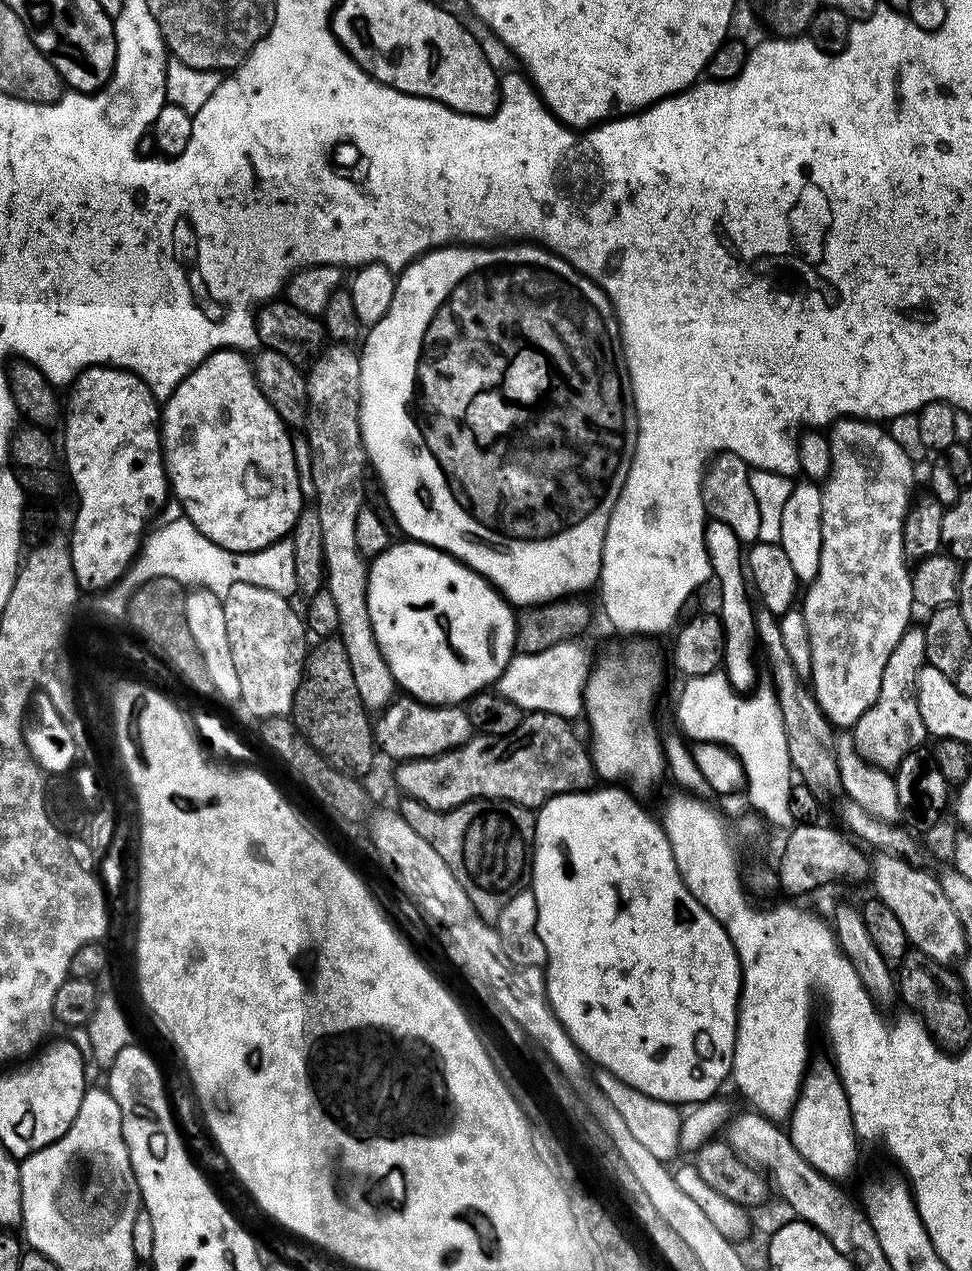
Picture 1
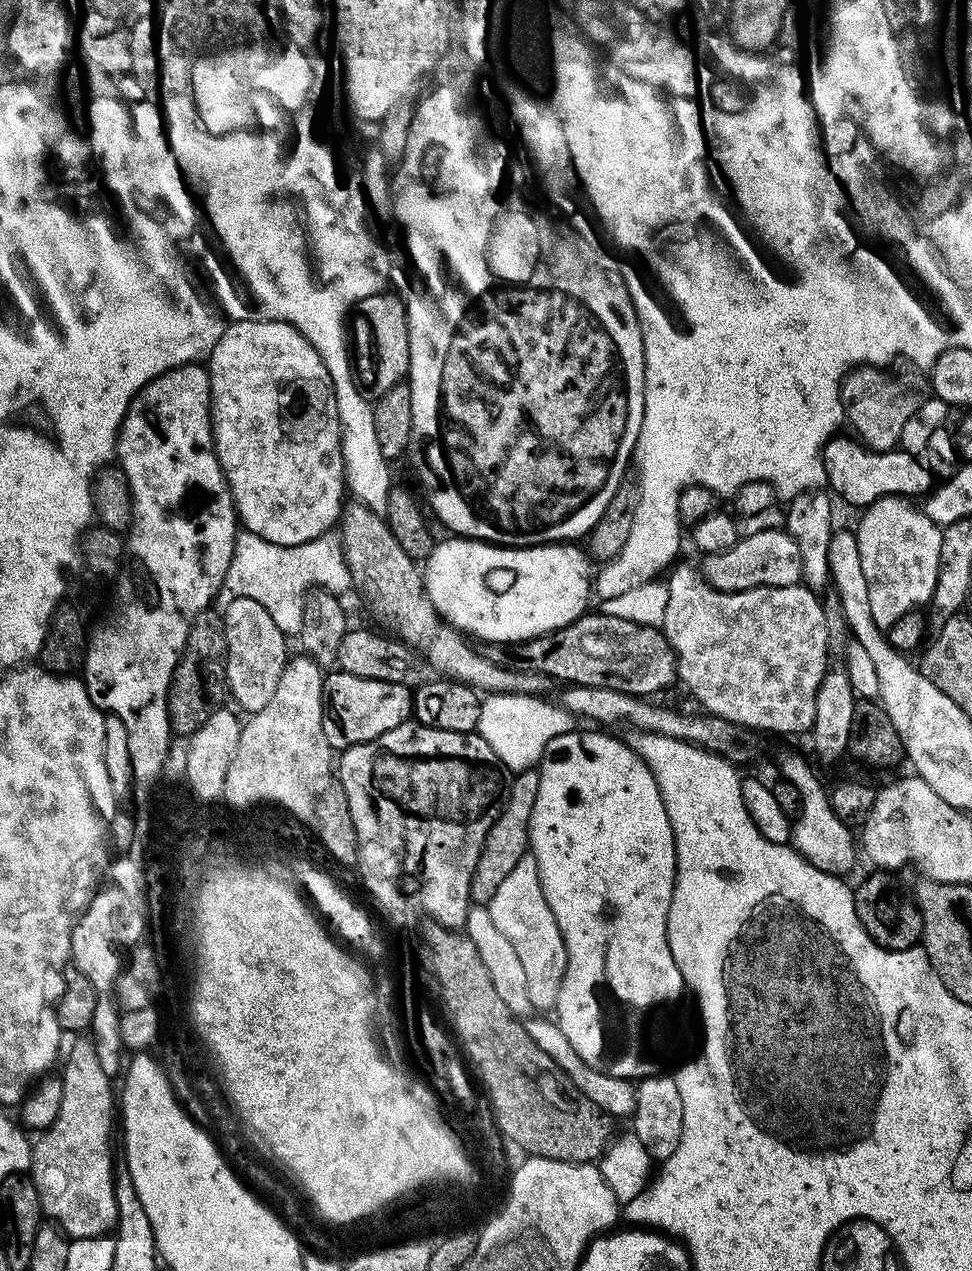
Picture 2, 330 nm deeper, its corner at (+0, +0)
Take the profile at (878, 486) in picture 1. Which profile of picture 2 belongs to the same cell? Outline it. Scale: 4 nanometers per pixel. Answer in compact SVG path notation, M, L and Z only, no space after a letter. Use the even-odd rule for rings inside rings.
M883 496L865 507L859 513L860 521L854 525L863 575L876 562L890 562L890 558L896 562L896 604L892 604L890 612L884 612L882 604L874 604L874 622L882 630L898 622L902 614L931 605L938 574L941 529L917 507L910 508L906 504L909 503L896 496Z

